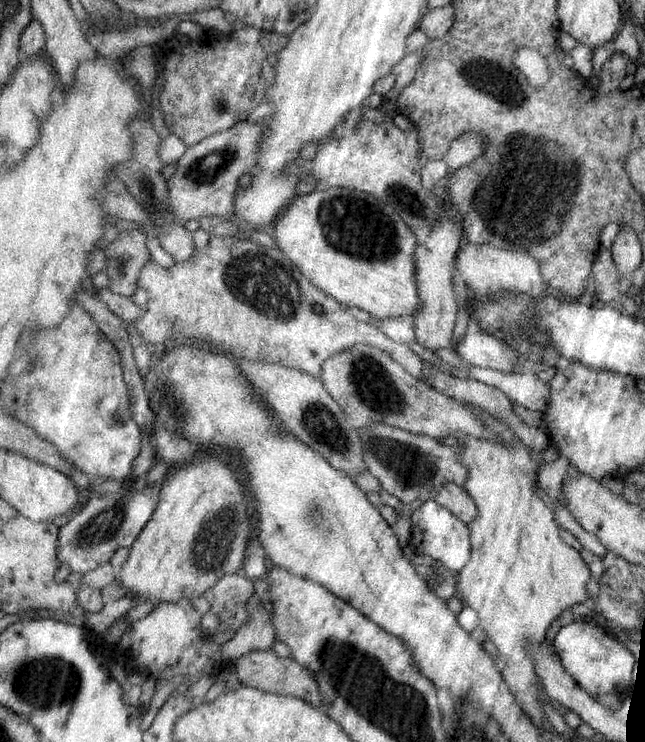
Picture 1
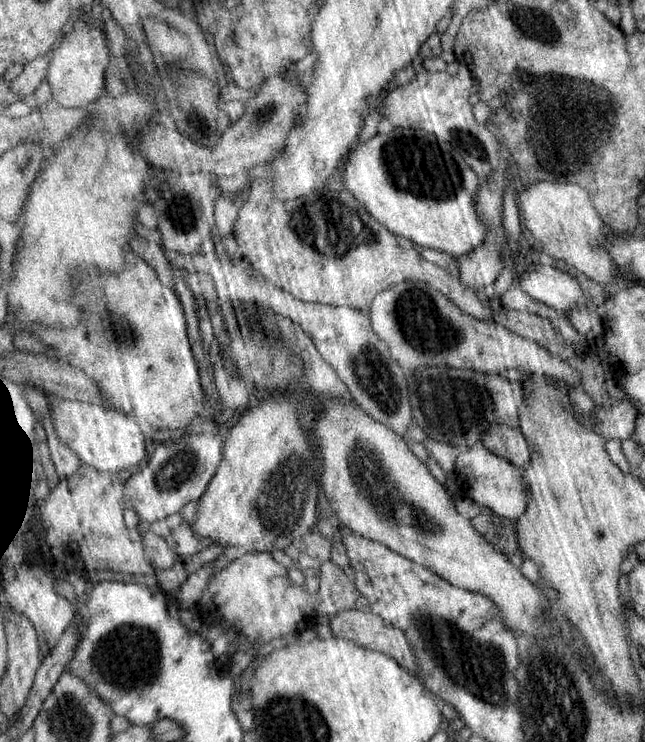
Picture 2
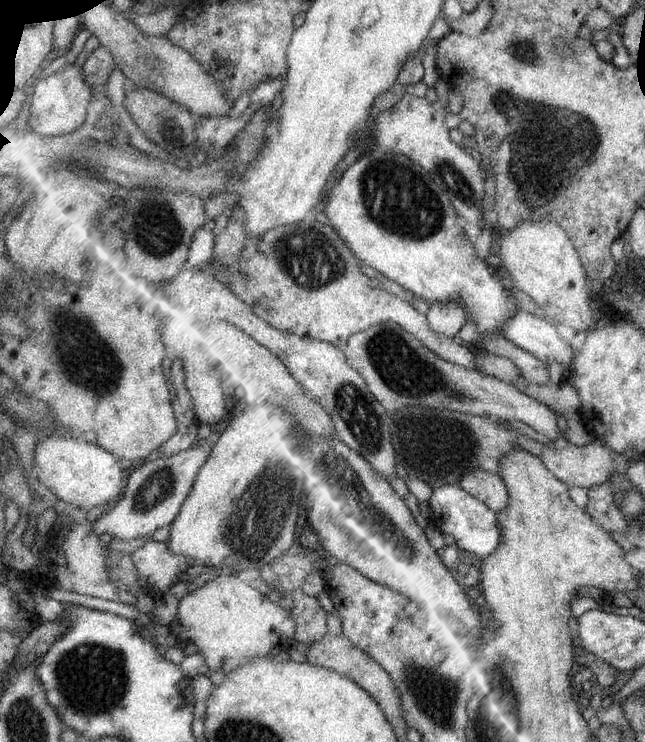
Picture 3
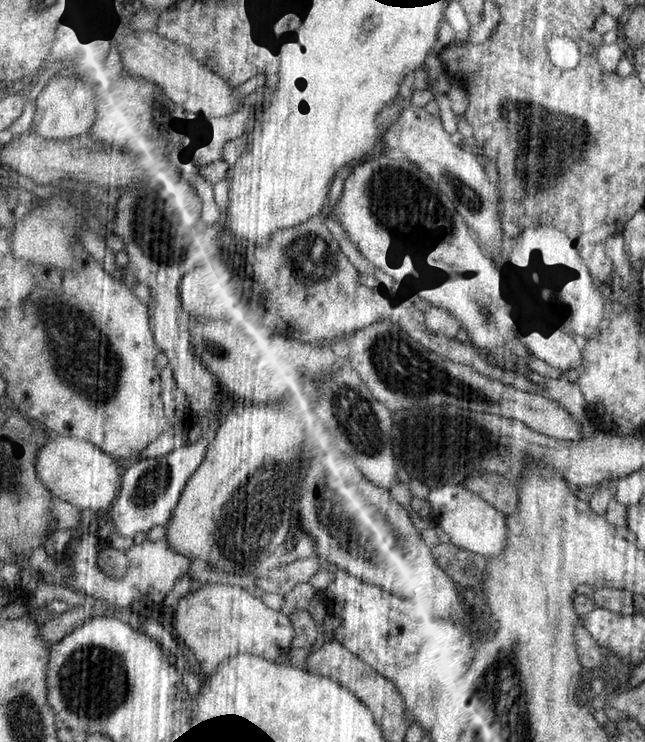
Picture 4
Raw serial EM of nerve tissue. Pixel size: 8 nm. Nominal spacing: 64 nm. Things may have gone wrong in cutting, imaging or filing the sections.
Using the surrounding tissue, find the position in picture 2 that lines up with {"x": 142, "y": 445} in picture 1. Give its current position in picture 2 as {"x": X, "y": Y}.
{"x": 207, "y": 398}

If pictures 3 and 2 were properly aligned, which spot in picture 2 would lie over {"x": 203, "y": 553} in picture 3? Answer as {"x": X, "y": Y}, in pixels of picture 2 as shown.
{"x": 231, "y": 531}

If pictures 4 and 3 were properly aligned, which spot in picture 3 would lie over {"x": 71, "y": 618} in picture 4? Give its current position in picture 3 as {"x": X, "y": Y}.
{"x": 71, "y": 619}

